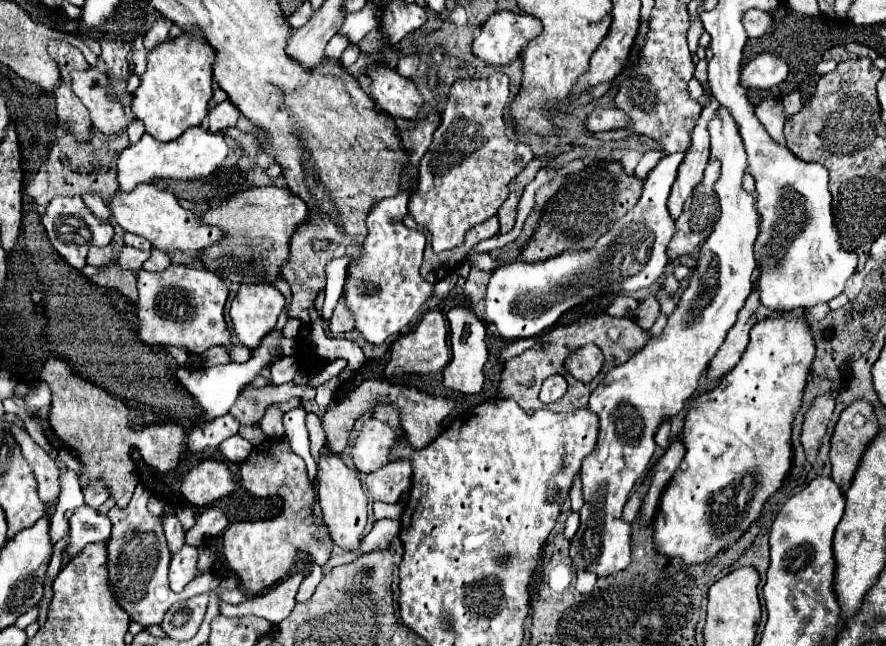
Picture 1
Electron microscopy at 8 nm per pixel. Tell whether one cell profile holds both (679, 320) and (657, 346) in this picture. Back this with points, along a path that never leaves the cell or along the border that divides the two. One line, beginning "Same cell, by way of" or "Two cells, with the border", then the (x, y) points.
Same cell, by way of (673, 338)

